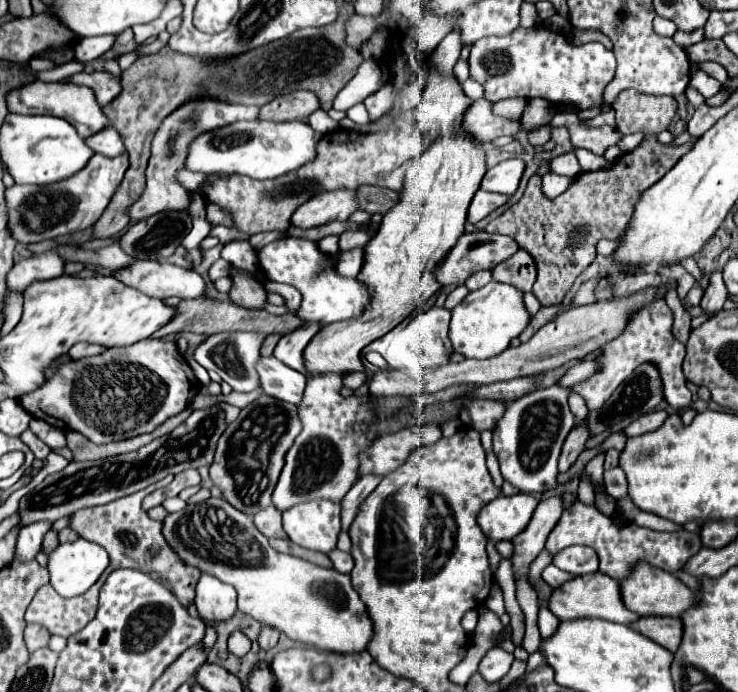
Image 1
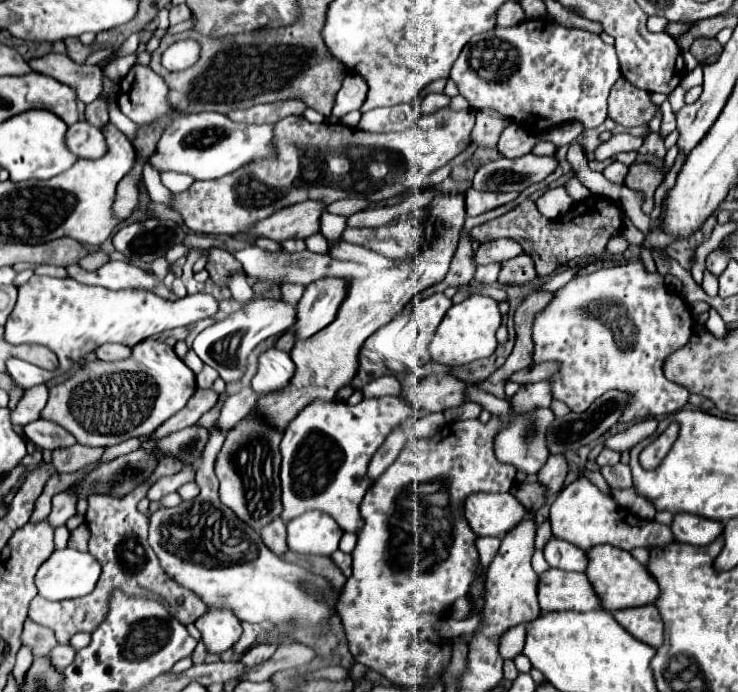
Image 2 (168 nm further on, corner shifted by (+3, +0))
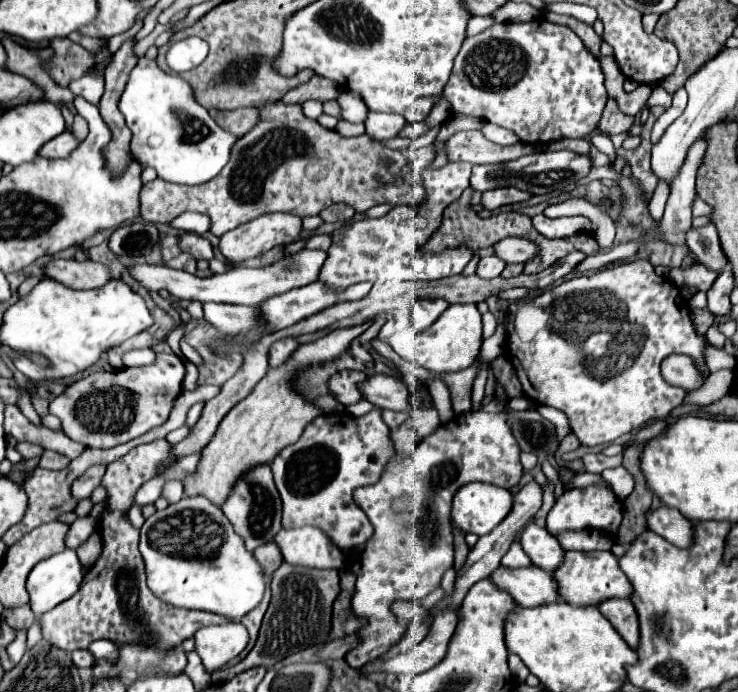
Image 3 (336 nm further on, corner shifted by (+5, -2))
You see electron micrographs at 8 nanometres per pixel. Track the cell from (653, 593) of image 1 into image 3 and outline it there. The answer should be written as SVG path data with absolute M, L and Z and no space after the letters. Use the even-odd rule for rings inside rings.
M566 551L564 561L552 571L558 583L558 597L572 605L598 605L604 599L630 597L632 585L618 567L618 559L610 551Z

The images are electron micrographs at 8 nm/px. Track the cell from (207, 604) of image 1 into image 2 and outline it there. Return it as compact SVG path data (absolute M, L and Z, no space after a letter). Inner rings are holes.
M208 607L208 611L194 623L200 633L206 649L210 653L224 653L228 651L242 635L242 627L238 617L230 609Z

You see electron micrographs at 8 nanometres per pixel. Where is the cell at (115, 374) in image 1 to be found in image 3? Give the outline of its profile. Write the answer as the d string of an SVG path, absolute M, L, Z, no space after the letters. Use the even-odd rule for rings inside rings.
M160 353L156 363L152 363L152 365L124 367L124 369L116 369L110 373L96 371L96 373L86 375L84 379L78 379L70 387L66 387L64 393L60 393L56 399L52 399L50 413L62 421L62 429L70 439L82 443L84 447L110 449L114 445L120 445L134 437L144 435L146 431L150 431L156 425L162 425L168 419L176 397L182 393L184 375L186 375L186 371L184 371L182 359L176 355L166 355L166 353Z

